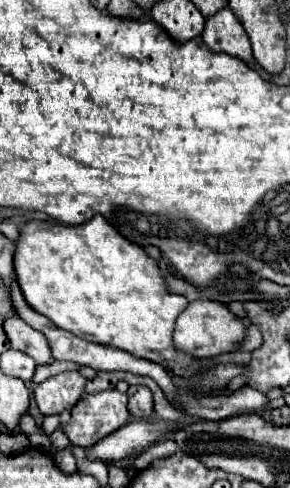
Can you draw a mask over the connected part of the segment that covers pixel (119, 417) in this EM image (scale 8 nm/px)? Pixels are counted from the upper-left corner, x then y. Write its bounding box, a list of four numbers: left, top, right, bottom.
[65,390,129,442]

